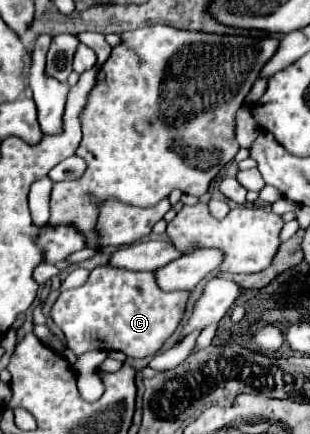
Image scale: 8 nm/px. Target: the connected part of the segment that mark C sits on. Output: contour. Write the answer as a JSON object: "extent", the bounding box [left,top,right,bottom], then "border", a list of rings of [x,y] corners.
{"extent":[52,265,188,357],"border":[[[110,265],[96,267],[78,289],[62,291],[52,305],[52,319],[76,355],[90,349],[122,351],[128,357],[150,357],[174,333],[184,315],[188,291],[162,291],[152,271],[126,271]]]}

